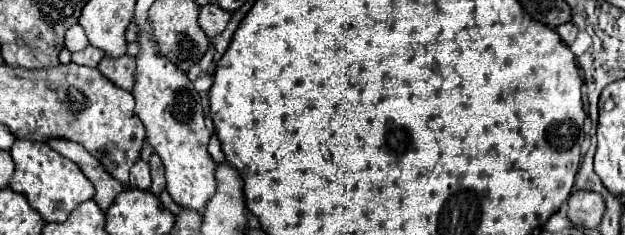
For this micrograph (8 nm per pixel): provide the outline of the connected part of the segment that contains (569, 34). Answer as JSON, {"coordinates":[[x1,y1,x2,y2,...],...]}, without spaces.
{"coordinates":[[568,22,568,24,560,24,556,30,558,30,558,34,562,36,562,40,564,40,566,44,572,44,574,38,576,38,576,34,578,34,578,28,576,28,572,22]]}

